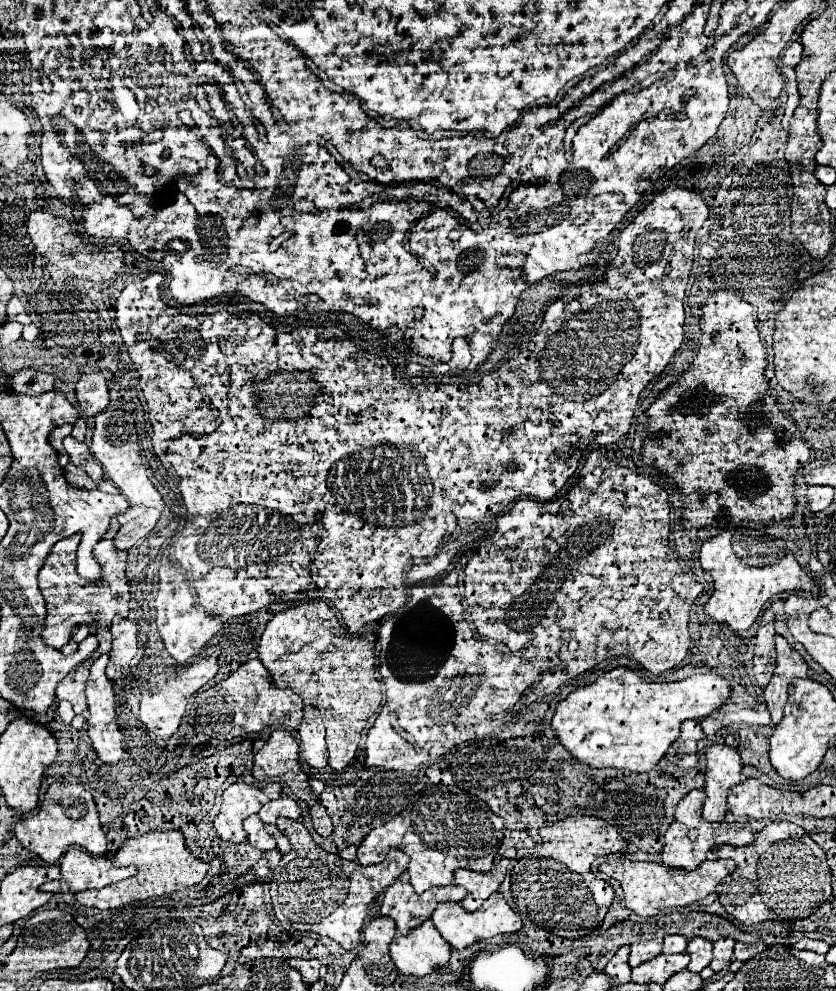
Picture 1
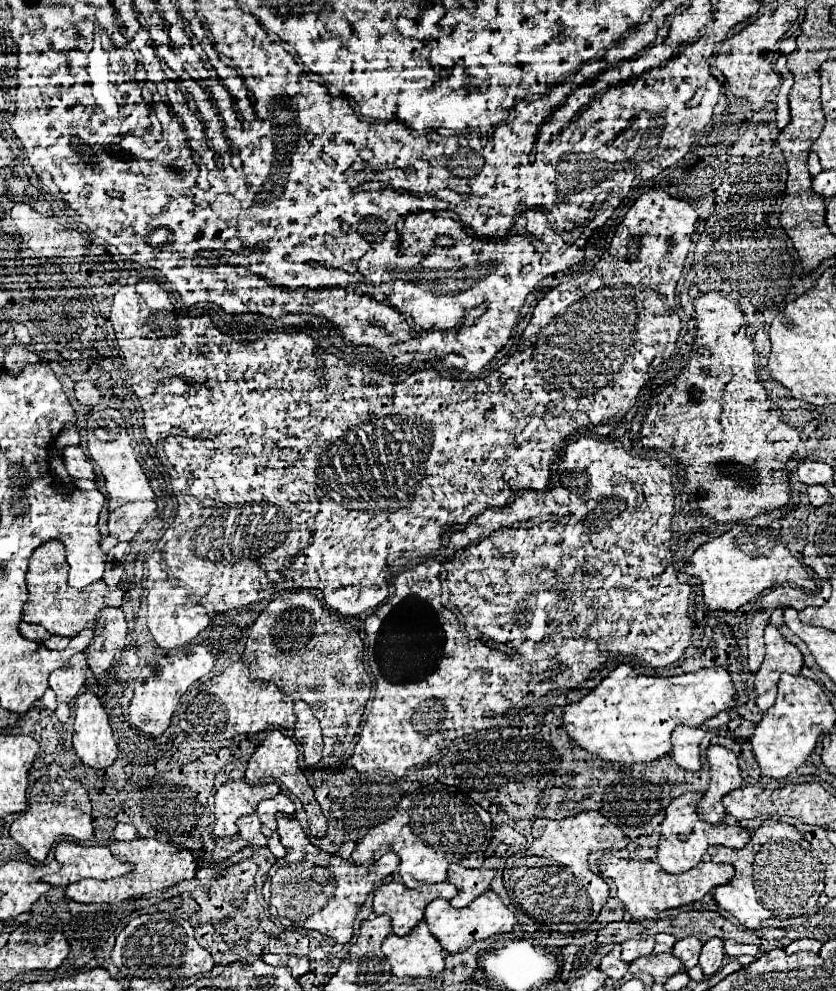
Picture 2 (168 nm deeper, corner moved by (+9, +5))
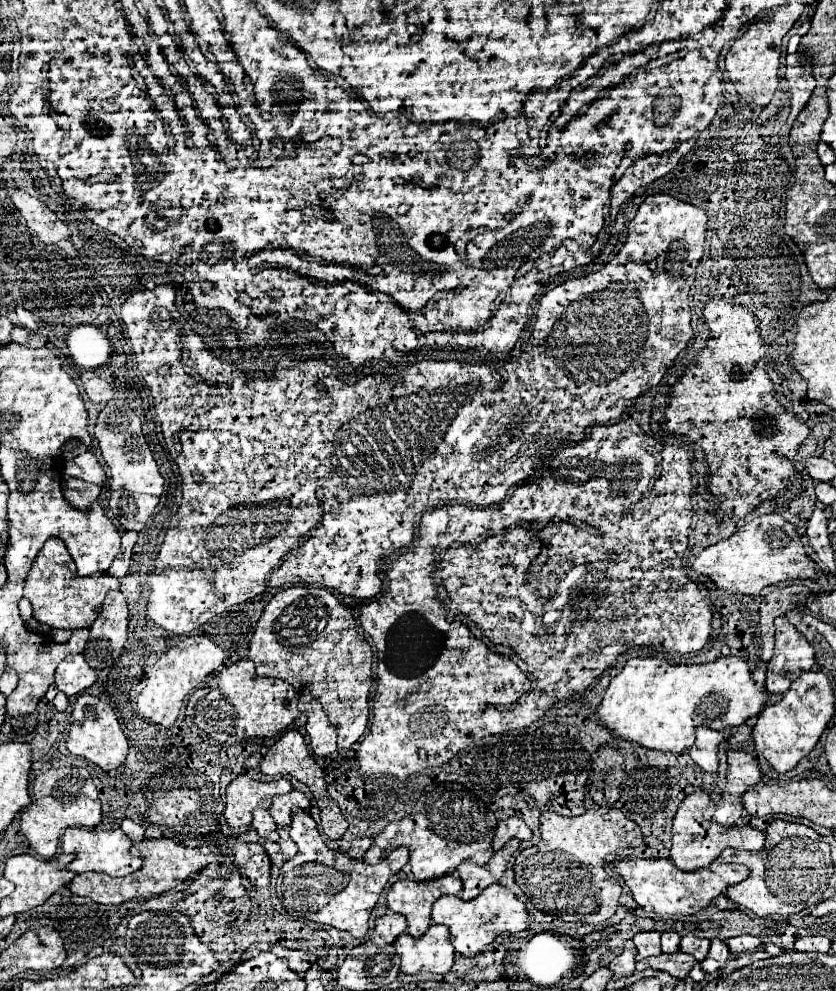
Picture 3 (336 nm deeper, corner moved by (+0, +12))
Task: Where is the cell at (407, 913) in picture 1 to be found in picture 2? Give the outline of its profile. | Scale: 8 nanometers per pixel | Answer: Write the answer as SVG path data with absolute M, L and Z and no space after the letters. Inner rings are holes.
M448 881L422 885L416 889L408 889L404 883L384 883L374 893L374 913L388 915L392 919L394 935L408 935L424 917L424 909L436 897L452 899L456 895L456 887Z

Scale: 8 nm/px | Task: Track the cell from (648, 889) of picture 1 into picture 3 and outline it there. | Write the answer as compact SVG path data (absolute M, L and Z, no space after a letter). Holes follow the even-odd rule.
M629 858L629 860L617 860L613 862L613 872L623 878L623 882L629 886L635 902L655 914L695 914L703 910L715 896L725 892L727 886L737 884L749 876L749 870L741 864L725 864L725 862L713 862L707 868L695 870L695 872L683 872L671 860L667 858Z

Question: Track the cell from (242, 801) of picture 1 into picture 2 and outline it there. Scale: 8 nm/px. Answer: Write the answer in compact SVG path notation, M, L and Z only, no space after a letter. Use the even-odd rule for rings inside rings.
M228 781L216 791L216 825L214 835L236 835L236 819L256 811L262 799L276 797L280 787L276 783L268 785L248 785L246 781Z

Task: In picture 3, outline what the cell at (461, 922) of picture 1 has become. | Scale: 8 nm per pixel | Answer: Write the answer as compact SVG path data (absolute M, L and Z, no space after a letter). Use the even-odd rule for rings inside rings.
M491 884L487 890L483 890L477 898L465 902L459 896L441 896L433 904L433 922L445 924L451 932L451 944L455 952L463 956L475 956L485 950L487 944L491 944L497 936L505 932L523 932L529 926L529 914L525 910L525 904L515 898L511 890L507 890L501 884Z

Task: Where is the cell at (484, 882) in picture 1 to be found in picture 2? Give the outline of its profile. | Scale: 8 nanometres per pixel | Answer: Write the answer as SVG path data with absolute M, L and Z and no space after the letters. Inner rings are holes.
M486 859L486 863L480 869L466 869L456 863L450 865L448 881L458 887L458 895L450 899L450 903L456 909L466 907L470 901L474 901L480 893L484 893L490 887L494 875L496 875L496 859Z

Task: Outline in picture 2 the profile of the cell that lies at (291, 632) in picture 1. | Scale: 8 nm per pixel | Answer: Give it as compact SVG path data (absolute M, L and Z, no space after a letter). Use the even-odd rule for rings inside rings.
M298 591L298 593L286 593L282 597L272 599L266 605L266 609L258 615L258 619L254 621L254 625L248 633L244 659L250 663L248 665L250 679L270 681L282 693L290 695L292 699L302 699L312 707L316 719L322 725L322 735L324 735L322 763L330 765L344 757L350 743L358 735L362 711L364 711L364 705L372 691L372 681L366 673L362 653L364 653L364 643L362 643L358 631L354 631L354 627L342 615L338 615L336 611L326 607L314 593Z

